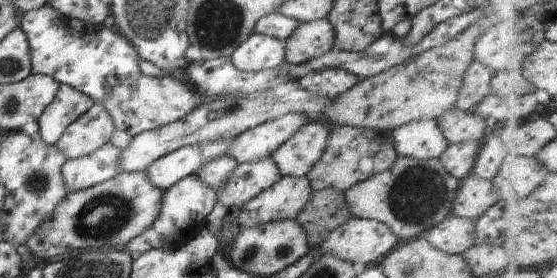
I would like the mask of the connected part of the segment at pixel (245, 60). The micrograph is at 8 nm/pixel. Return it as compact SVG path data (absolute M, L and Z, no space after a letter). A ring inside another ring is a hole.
M251 34L230 55L233 65L244 72L272 70L284 63L285 42L265 34Z

